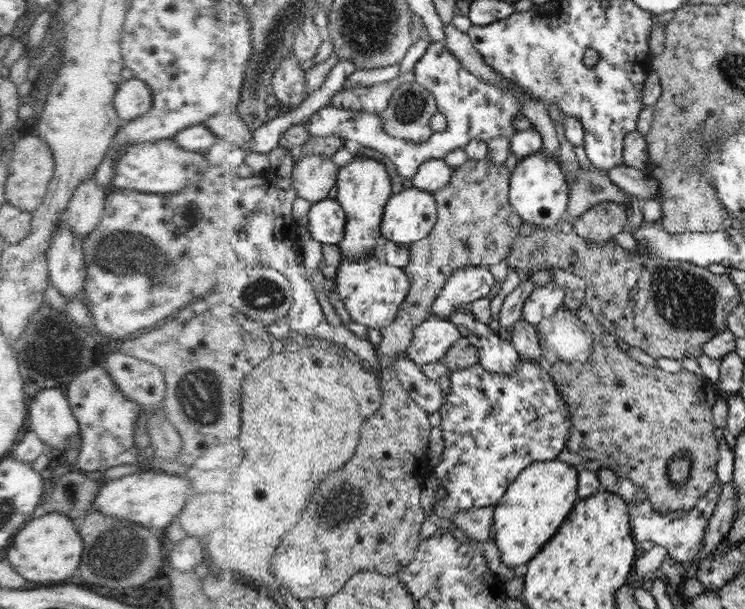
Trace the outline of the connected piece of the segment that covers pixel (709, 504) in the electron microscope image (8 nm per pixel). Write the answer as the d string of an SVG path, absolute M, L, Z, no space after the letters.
M717 482L701 498L701 501L698 502L698 505L693 510L684 512L678 510L660 513L654 510L648 498L644 502L640 502L640 504L635 501L630 502L630 518L634 518L634 536L639 543L644 542L644 540L652 540L658 546L664 546L668 551L668 558L675 558L688 569L690 563L694 561L694 557L698 557L698 553L702 552L702 545L705 544L707 536L707 528L709 528L710 520L713 518L717 503L721 498L722 488L722 484Z

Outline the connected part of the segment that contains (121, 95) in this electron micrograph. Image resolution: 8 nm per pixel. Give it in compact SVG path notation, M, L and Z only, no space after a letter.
M136 76L119 84L113 102L121 123L146 114L153 103L149 86Z

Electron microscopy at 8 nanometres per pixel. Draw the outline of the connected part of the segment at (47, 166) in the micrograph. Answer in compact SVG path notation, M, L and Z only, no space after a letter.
M25 135L11 146L8 176L5 180L5 200L17 209L29 213L38 209L54 174L56 163L50 145L40 136Z

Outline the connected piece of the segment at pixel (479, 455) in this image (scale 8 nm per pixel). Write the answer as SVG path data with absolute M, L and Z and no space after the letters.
M520 358L520 366L517 366L513 374L494 374L479 364L454 372L452 392L439 413L442 416L443 436L446 441L443 459L434 471L447 492L447 497L437 503L438 514L434 514L441 518L440 526L451 525L458 511L496 506L524 468L534 462L557 458L566 448L572 428L570 410L558 391L554 377L530 359Z

